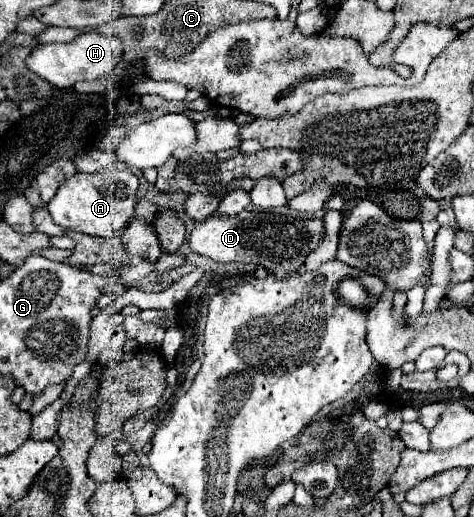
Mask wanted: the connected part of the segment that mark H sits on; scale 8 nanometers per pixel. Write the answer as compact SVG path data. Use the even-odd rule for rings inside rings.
M86 31L70 43L50 43L50 45L36 47L30 53L30 57L26 59L26 65L34 73L38 73L46 81L50 81L54 87L66 89L78 81L94 81L94 79L100 79L100 77L108 75L110 71L114 71L114 67L122 59L122 53L124 53L122 49L124 49L124 45L122 45L120 37L110 35L110 33Z

